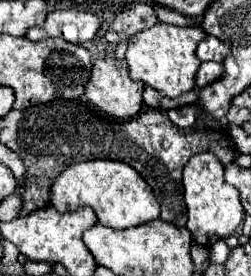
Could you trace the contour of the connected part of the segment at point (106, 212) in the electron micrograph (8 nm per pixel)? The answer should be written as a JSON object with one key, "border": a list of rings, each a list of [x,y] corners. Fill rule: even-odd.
{"border":[[[89,160],[89,162],[69,166],[53,180],[49,202],[57,212],[73,212],[79,206],[91,206],[97,214],[97,220],[103,226],[111,226],[111,228],[133,228],[137,224],[145,224],[145,222],[159,218],[159,204],[153,198],[149,184],[143,182],[143,178],[137,174],[137,170],[133,170],[129,164],[119,162],[119,160]]]}

